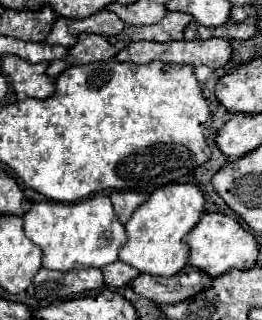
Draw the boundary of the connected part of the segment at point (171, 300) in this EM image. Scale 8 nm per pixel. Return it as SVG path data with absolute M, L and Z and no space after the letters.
M183 268L179 274L171 278L163 276L149 276L139 274L129 282L135 294L155 302L155 304L175 304L181 300L187 300L203 290L207 290L211 284L211 276L203 274L201 270Z

